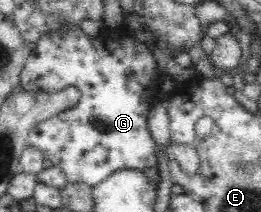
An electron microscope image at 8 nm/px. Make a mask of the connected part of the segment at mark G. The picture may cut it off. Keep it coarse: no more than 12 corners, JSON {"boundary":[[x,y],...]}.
{"boundary":[[127,28],[43,33],[20,86],[81,90],[28,143],[67,182],[157,167],[163,74]]}

